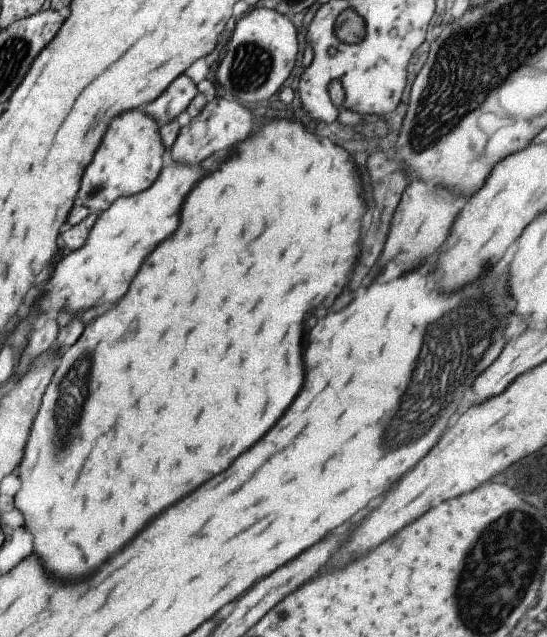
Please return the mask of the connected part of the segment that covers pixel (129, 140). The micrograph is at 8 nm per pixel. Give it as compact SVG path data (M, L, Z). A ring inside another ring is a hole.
M127 110L109 122L91 162L87 164L75 204L103 213L117 197L128 197L149 188L163 169L159 122L141 110Z

